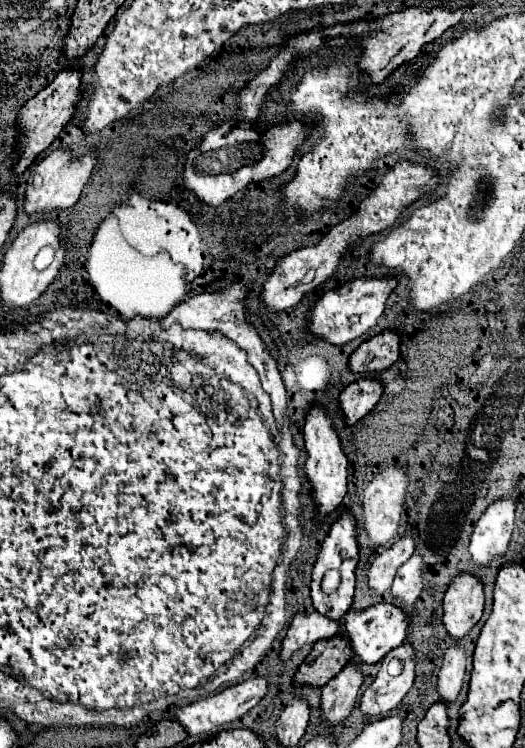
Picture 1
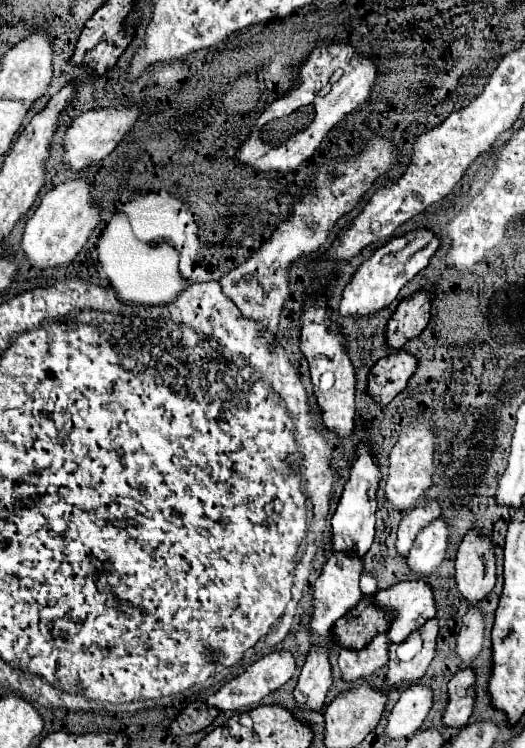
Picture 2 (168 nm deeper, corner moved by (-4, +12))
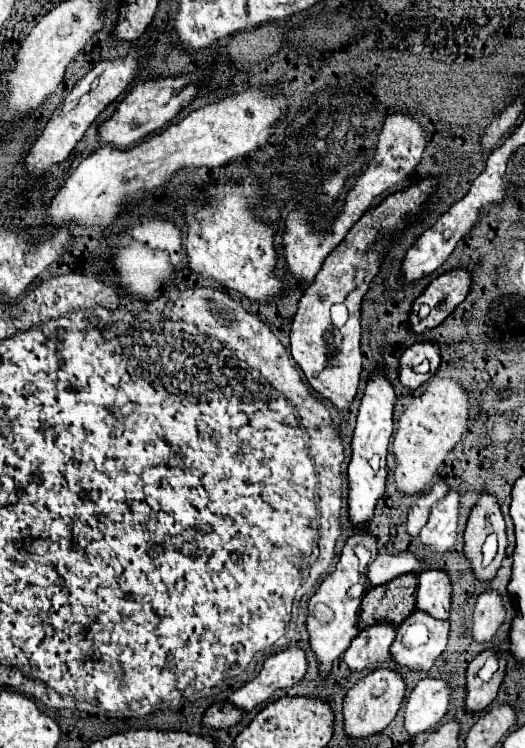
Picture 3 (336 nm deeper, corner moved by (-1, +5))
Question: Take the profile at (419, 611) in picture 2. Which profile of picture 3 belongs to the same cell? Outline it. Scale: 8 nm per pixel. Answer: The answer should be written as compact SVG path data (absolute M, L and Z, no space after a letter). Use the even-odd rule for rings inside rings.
M427 569L419 575L417 609L433 615L435 619L449 619L451 595L451 577L445 569Z

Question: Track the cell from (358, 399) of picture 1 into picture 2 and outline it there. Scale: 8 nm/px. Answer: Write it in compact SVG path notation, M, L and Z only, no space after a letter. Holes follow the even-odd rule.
M406 352L390 354L378 360L368 374L368 396L378 404L386 406L392 398L406 388L408 378L416 370L416 358Z

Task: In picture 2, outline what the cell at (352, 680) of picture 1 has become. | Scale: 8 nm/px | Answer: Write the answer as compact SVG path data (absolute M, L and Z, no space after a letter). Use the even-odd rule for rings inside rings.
M386 634L374 636L374 640L362 650L342 650L338 666L344 682L360 682L372 676L378 668L388 664L388 640Z

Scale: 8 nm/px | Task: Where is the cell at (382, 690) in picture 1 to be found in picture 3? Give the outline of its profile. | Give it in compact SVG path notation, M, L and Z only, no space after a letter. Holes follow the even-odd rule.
M413 611L399 627L395 643L391 645L393 659L413 671L429 671L433 667L433 661L445 651L447 645L447 633L449 633L449 621L439 621L423 611Z

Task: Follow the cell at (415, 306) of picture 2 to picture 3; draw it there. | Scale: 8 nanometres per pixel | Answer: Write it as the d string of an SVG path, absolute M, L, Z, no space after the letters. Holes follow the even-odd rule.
M453 269L449 273L439 275L437 279L433 279L433 283L425 289L425 293L417 299L417 305L425 303L429 305L429 315L419 319L415 311L411 311L411 331L415 335L421 335L433 327L437 327L439 323L443 323L447 319L449 313L455 311L455 307L459 303L465 301L465 297L471 291L471 271L469 269Z

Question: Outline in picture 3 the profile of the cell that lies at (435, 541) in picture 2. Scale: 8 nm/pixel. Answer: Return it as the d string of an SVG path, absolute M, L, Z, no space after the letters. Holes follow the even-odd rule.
M449 489L449 493L431 507L427 525L419 533L419 541L425 547L445 553L457 541L457 521L459 521L459 493Z

